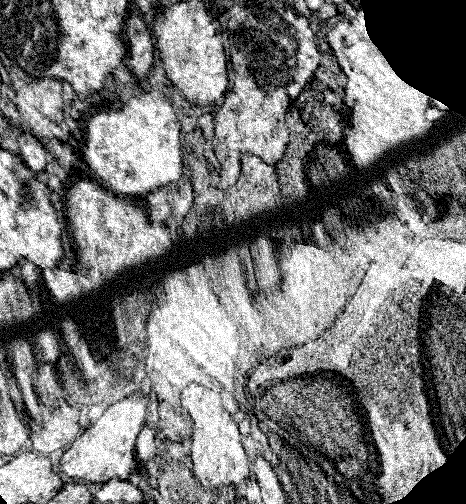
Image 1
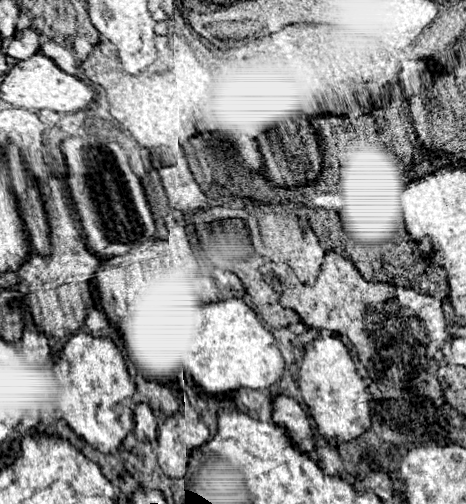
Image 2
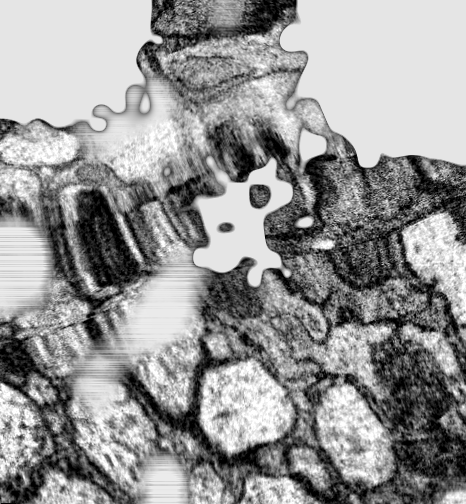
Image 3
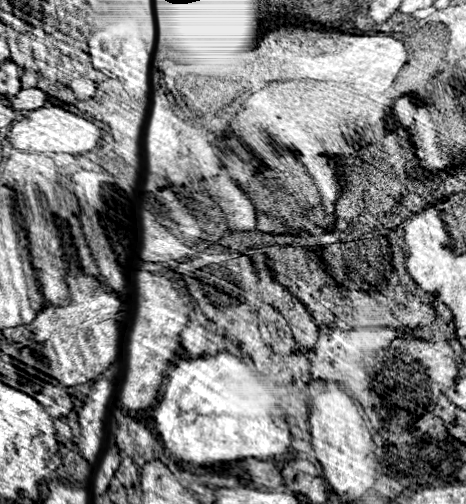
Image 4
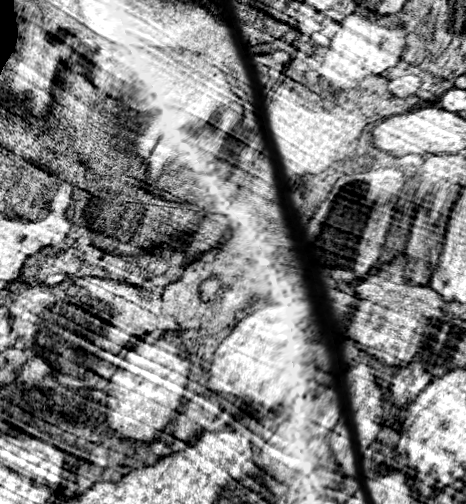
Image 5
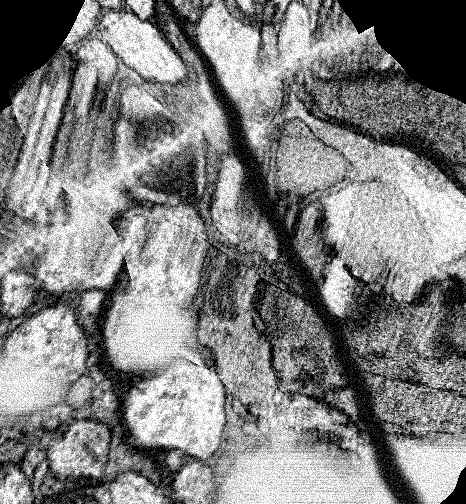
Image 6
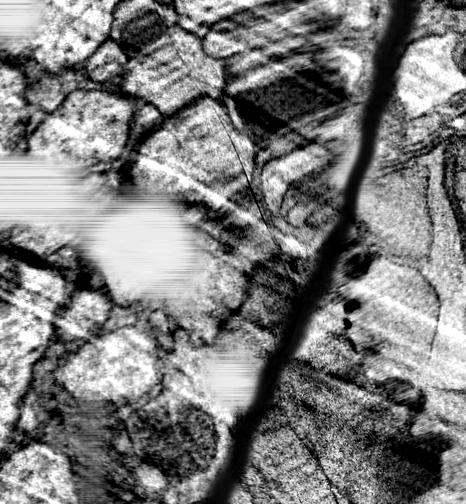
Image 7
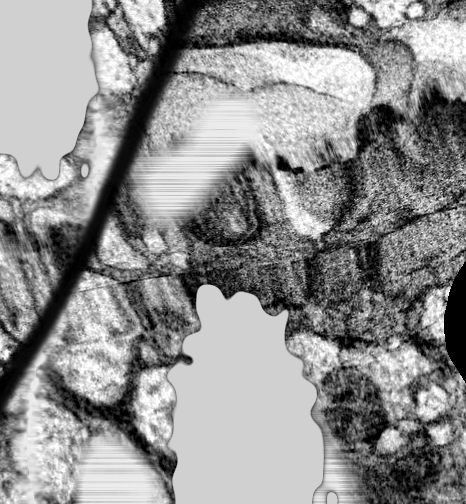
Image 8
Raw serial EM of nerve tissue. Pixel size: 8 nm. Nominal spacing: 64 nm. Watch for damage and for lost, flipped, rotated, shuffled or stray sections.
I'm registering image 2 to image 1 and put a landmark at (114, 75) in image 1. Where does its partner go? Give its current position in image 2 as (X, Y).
(258, 414)

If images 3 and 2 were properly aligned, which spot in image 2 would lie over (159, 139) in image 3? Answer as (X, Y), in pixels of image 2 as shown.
(186, 87)

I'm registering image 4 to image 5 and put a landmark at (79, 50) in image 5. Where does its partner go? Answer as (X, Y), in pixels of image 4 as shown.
(398, 109)

